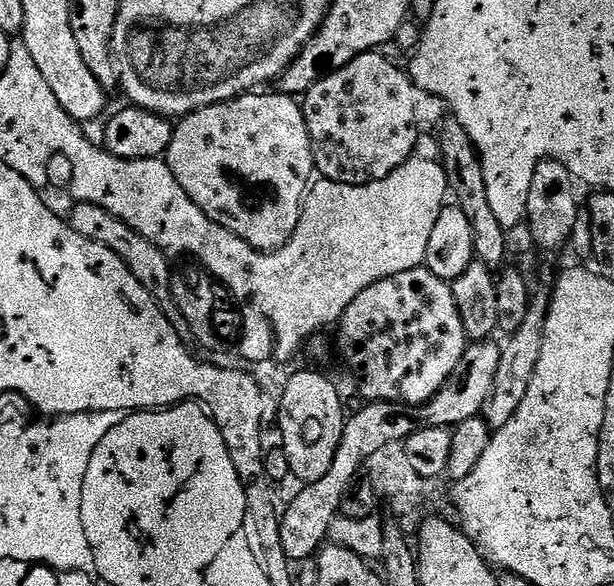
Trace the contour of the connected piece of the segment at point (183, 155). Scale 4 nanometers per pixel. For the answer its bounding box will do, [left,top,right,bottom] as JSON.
[166,94,314,252]

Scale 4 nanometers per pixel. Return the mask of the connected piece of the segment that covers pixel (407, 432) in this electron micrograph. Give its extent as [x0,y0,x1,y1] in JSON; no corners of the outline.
[338,342,503,457]

